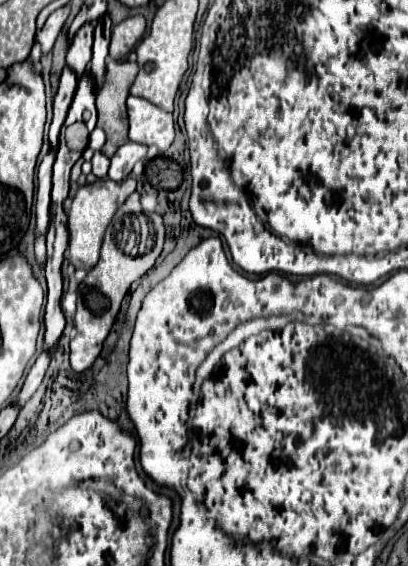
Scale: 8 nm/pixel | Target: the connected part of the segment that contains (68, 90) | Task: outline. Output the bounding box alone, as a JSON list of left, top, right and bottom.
[49,66,77,148]

